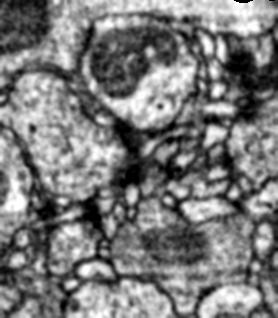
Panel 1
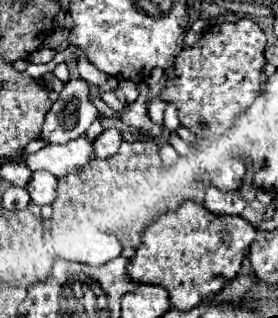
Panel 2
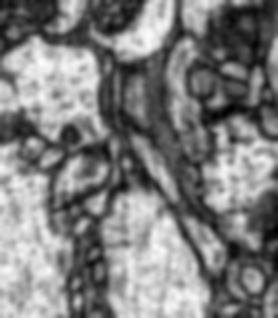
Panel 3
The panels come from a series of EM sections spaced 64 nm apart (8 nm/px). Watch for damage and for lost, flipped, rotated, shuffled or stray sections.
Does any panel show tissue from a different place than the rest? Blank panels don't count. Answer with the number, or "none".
3

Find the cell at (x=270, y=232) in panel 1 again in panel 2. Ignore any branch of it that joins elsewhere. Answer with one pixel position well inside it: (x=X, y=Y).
(x=44, y=188)

